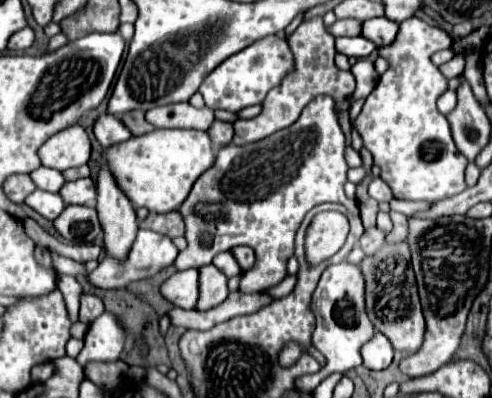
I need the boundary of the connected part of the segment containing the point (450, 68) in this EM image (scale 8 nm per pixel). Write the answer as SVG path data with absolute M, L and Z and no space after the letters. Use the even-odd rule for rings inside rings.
M457 53L455 57L441 65L439 69L447 79L459 77L463 73L463 69L465 69L465 55Z

